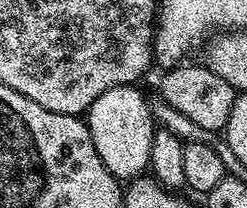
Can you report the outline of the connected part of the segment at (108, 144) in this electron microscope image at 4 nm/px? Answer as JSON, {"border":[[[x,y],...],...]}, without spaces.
{"border":[[[137,85],[108,88],[104,96],[95,100],[84,115],[86,127],[90,129],[92,144],[104,160],[104,168],[119,180],[133,180],[143,177],[150,164],[152,136],[156,129],[151,103],[146,102]]]}

